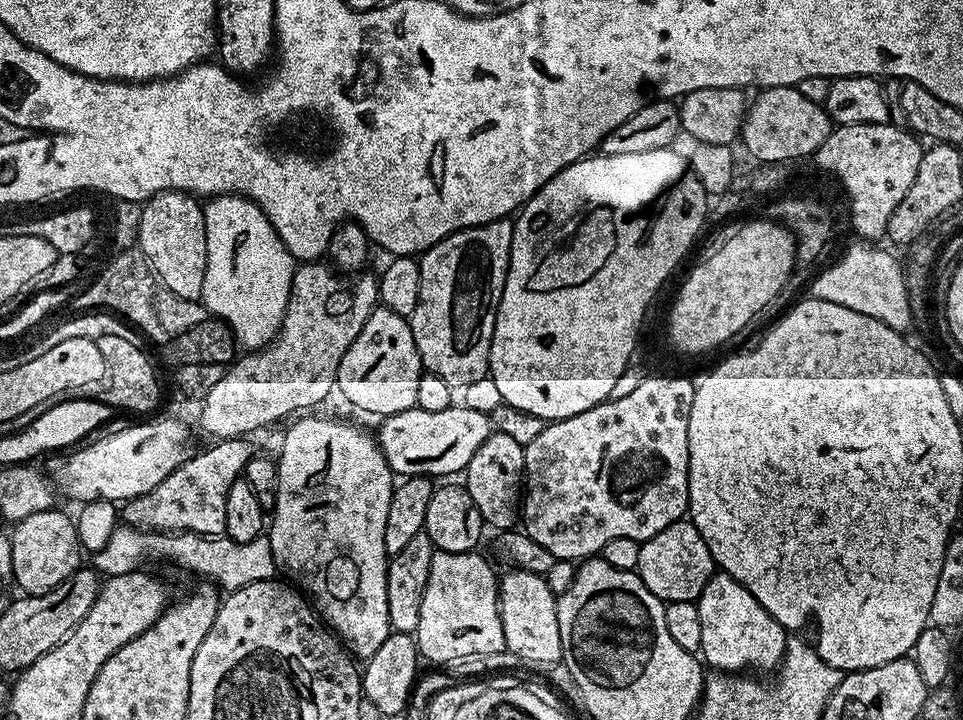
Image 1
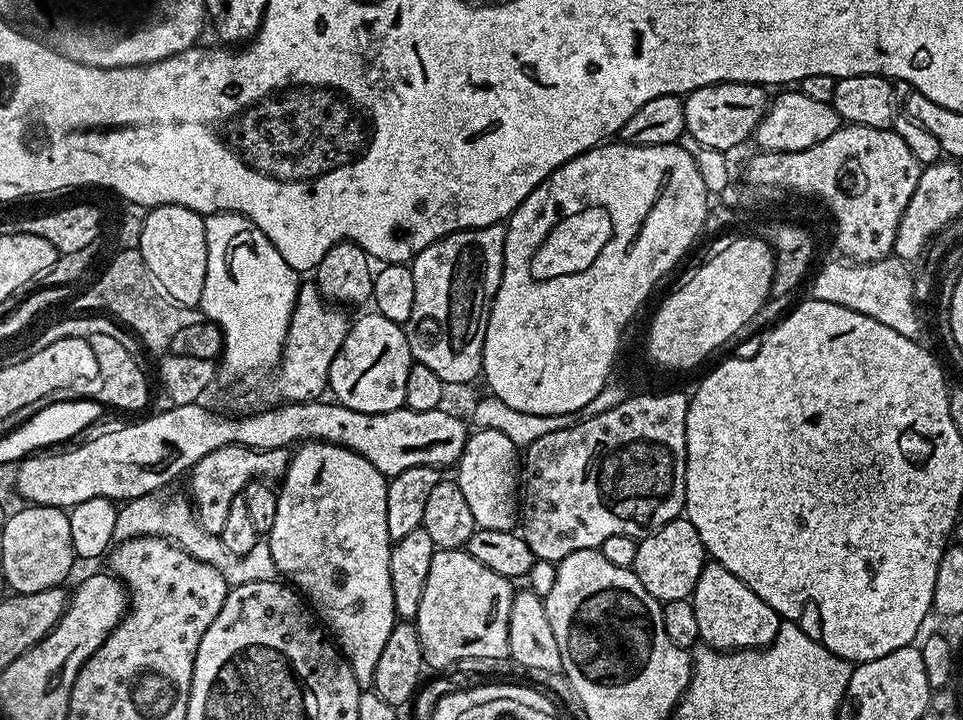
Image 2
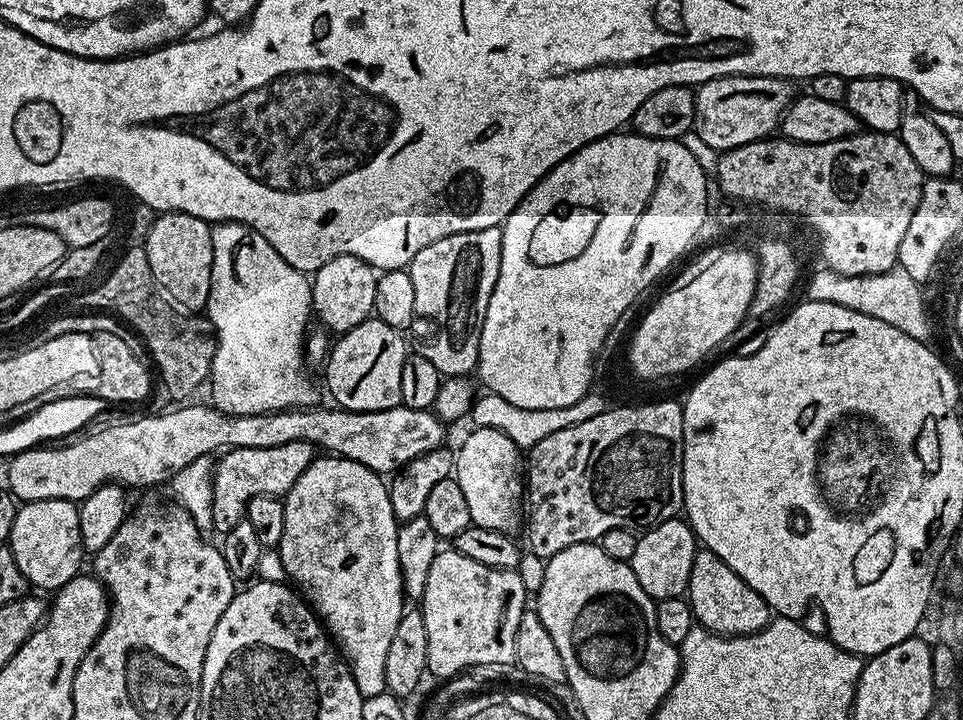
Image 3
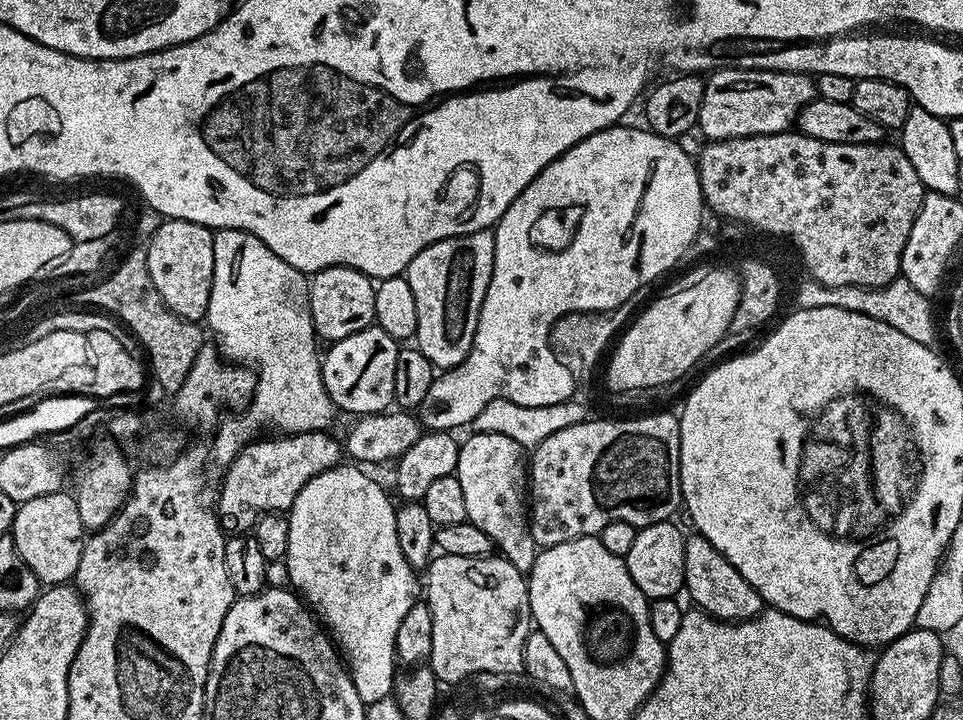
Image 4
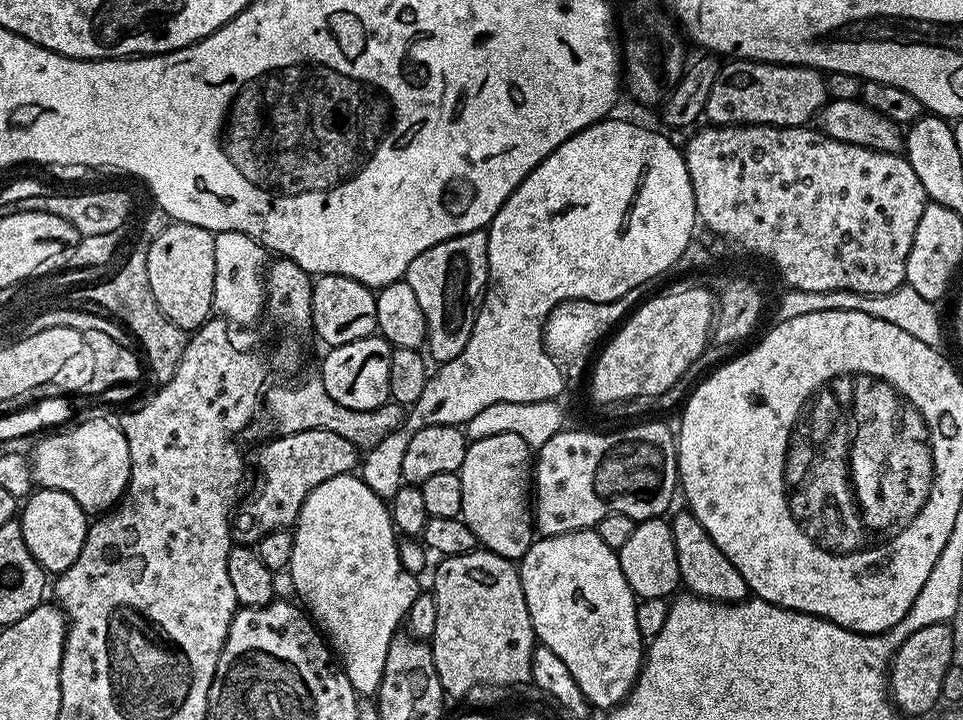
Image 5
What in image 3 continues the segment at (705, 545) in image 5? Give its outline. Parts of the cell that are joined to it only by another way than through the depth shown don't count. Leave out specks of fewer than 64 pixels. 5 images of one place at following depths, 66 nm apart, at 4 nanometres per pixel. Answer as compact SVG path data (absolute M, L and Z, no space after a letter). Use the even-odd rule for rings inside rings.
M697 550L694 554L686 599L692 608L695 623L720 636L749 636L766 627L774 616L760 595L750 590L750 586L746 586L746 582L742 582L742 578L738 578L738 574L734 574L734 570L718 558L718 554L707 550Z

